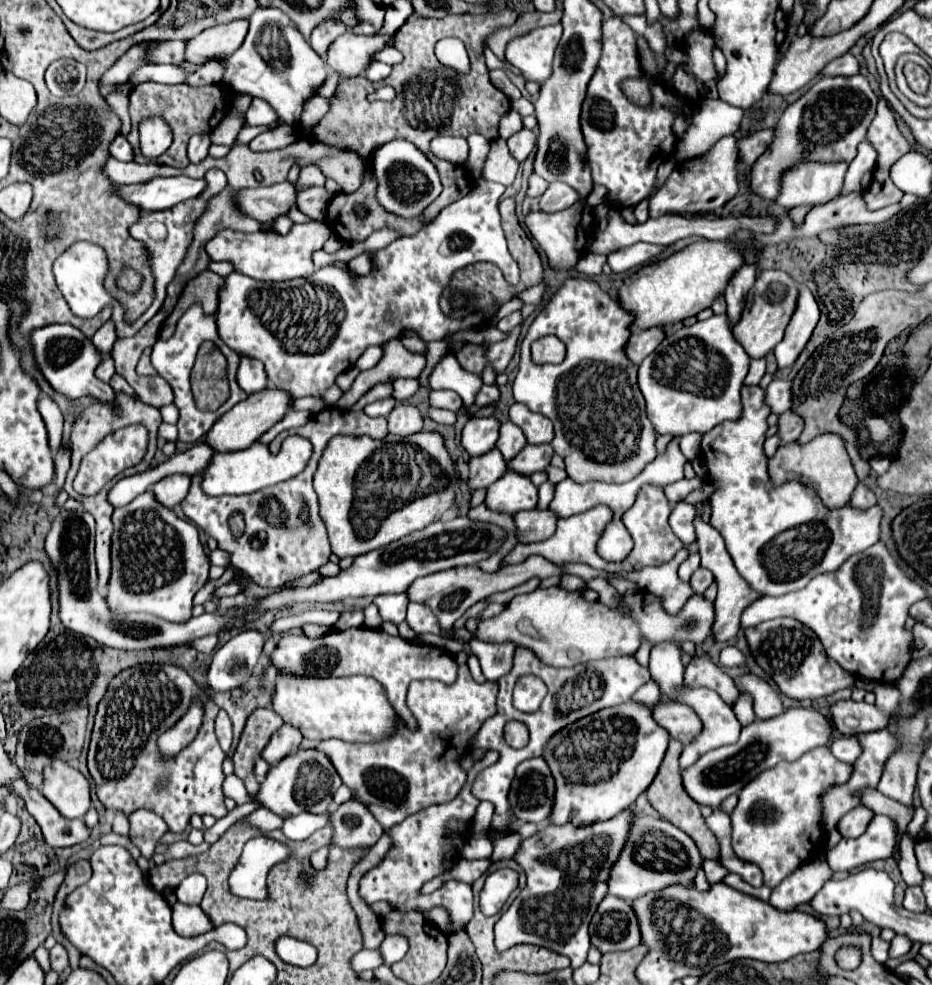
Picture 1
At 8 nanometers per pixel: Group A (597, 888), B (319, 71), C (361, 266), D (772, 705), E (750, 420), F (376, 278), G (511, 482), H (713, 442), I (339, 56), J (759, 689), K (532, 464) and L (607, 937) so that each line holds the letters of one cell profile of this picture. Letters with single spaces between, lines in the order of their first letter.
A
B
C
D J
E H
F
G
I
K
L

